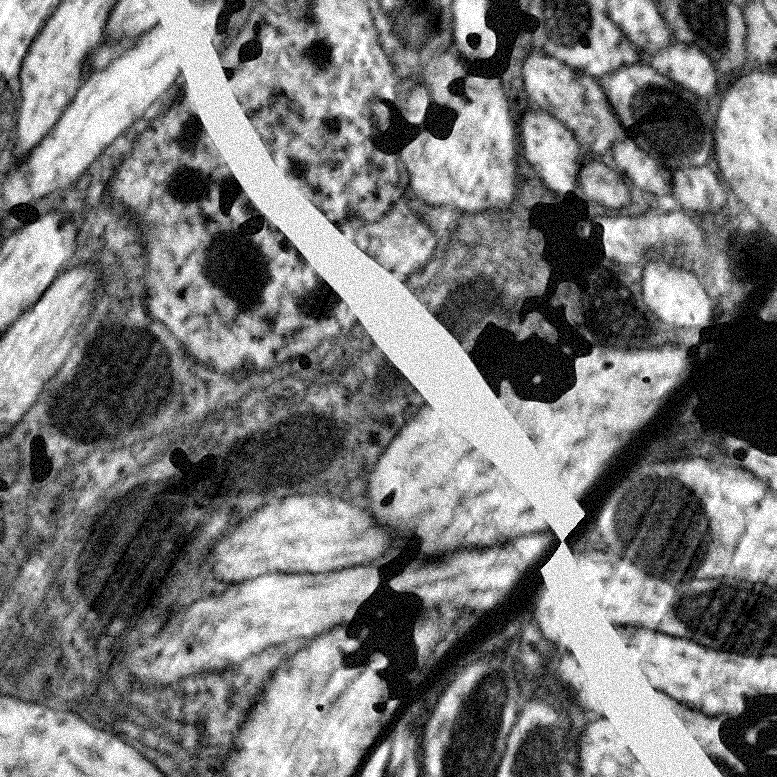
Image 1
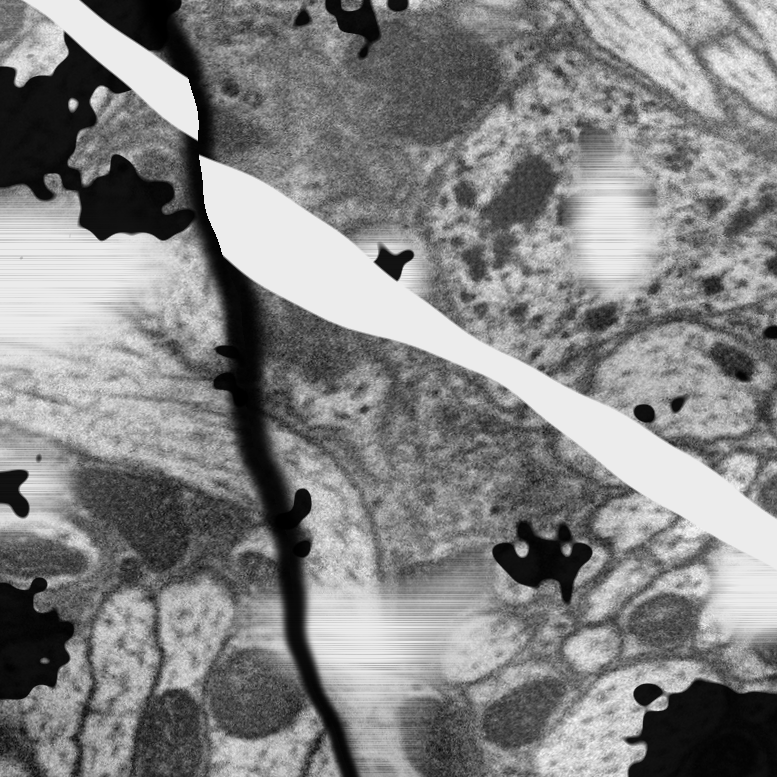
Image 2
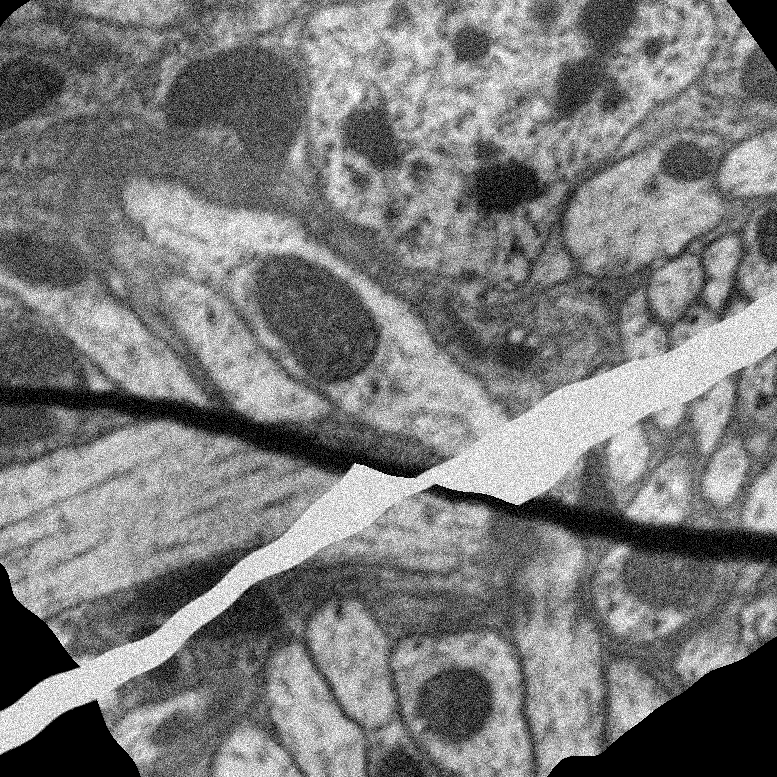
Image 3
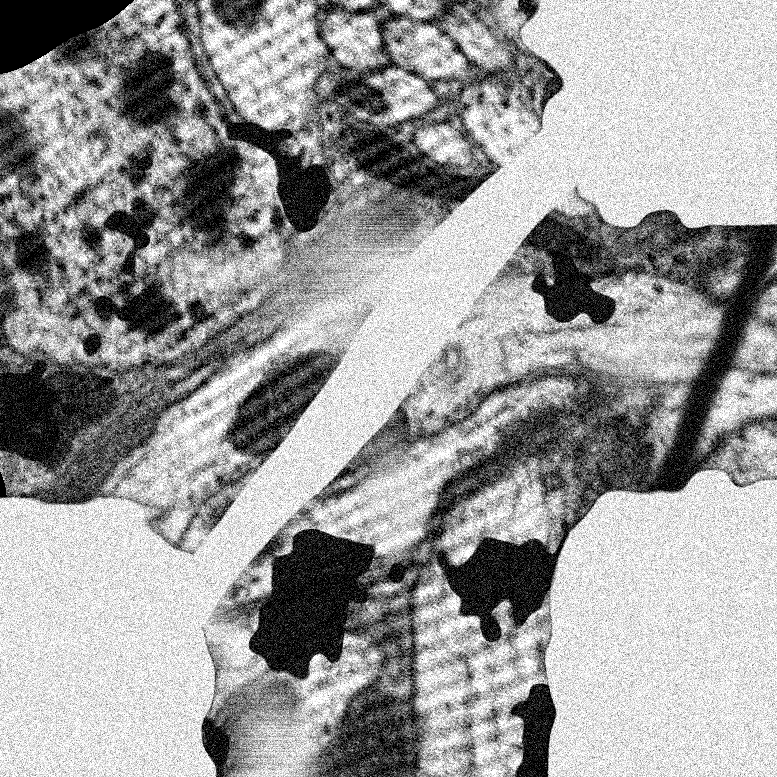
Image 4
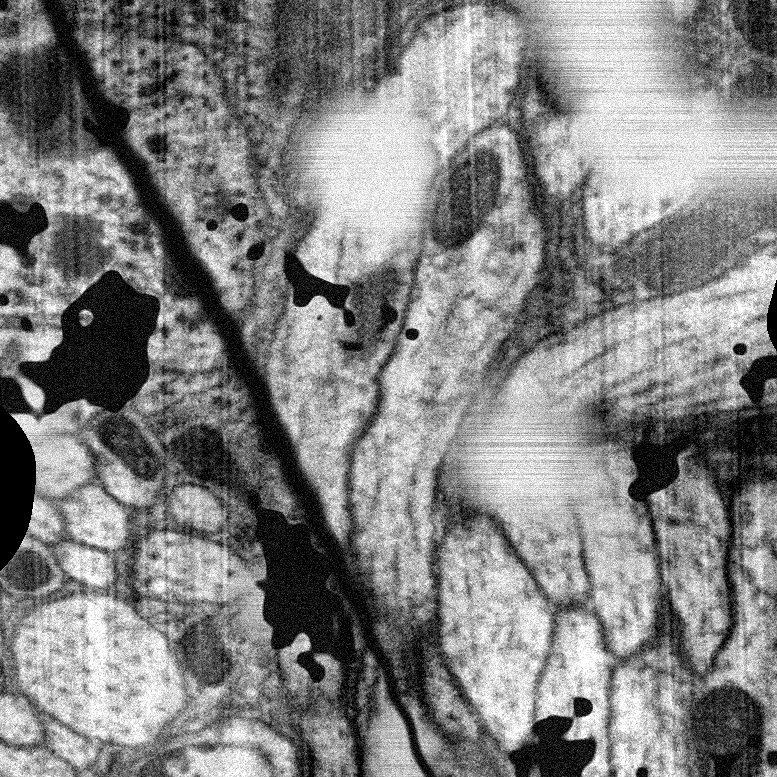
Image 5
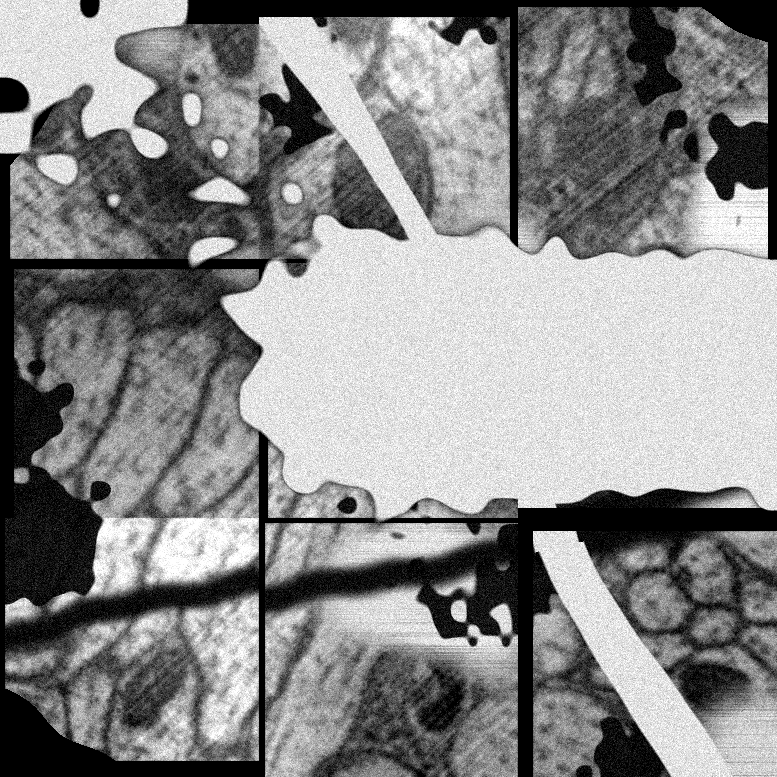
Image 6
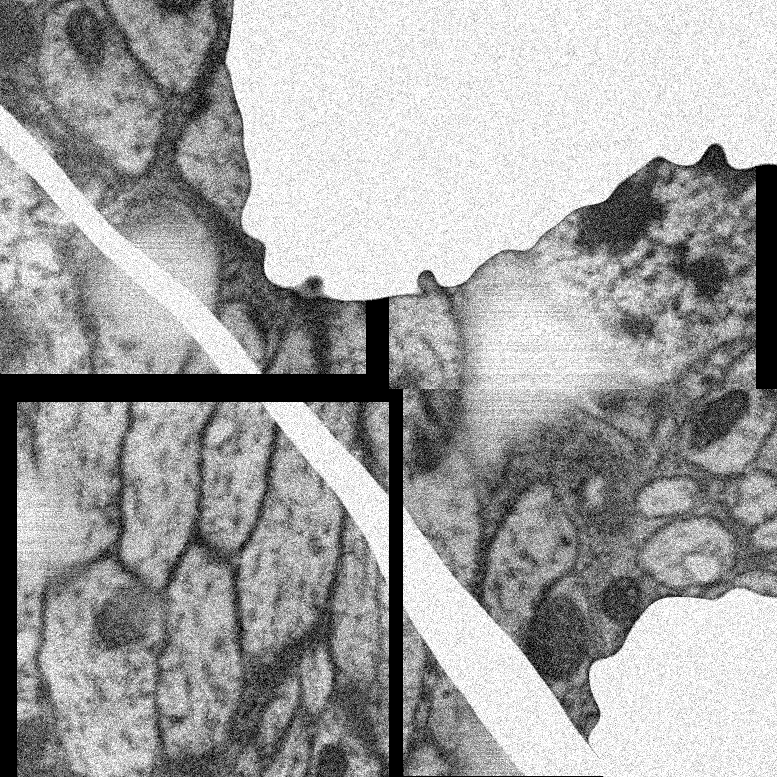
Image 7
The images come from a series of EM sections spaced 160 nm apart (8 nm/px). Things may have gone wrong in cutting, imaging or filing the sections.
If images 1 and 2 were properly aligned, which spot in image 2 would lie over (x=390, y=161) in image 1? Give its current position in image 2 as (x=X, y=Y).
(x=610, y=330)

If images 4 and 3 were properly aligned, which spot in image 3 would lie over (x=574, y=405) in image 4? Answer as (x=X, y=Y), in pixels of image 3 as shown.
(x=456, y=523)

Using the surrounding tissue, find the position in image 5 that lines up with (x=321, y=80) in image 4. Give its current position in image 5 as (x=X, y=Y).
(x=113, y=426)

